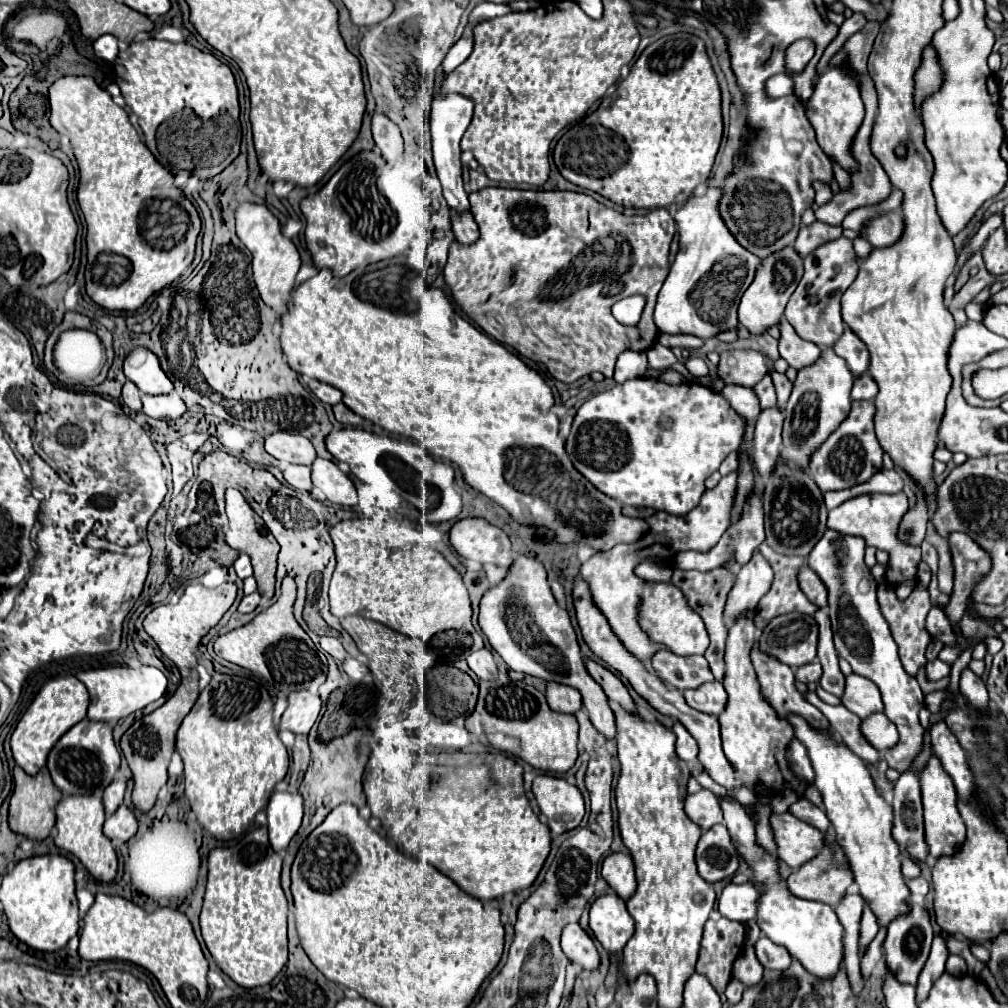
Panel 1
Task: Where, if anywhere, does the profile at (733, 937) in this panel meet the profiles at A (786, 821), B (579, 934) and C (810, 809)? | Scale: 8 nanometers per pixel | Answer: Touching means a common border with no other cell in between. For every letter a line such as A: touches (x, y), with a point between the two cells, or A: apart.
A: apart
B: apart
C: apart

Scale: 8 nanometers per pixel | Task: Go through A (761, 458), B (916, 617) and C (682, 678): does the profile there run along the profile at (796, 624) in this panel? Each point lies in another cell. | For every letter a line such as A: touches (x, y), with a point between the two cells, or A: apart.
A: apart
B: apart
C: apart

